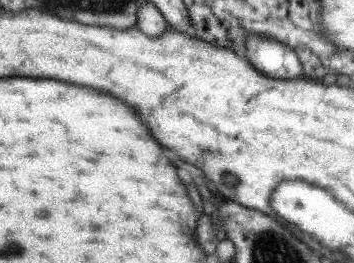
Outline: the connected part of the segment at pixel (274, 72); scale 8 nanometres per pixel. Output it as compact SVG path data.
M257 34L247 36L245 58L267 78L295 80L304 76L303 64L297 53L273 38L261 38Z

